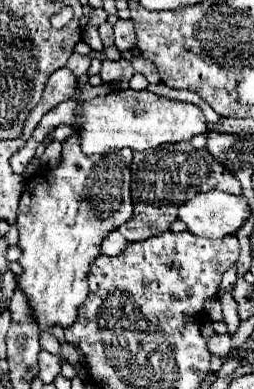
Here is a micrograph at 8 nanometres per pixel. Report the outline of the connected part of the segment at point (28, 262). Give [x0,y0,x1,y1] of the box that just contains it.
[17,137,133,331]

